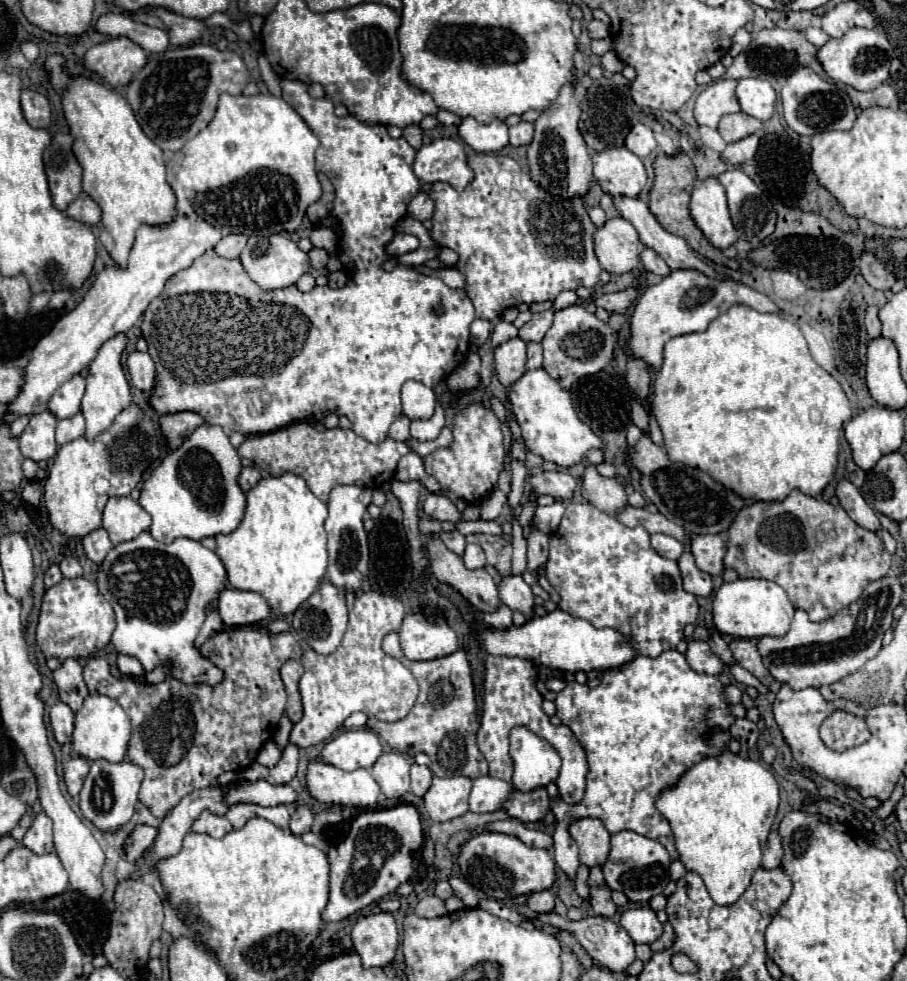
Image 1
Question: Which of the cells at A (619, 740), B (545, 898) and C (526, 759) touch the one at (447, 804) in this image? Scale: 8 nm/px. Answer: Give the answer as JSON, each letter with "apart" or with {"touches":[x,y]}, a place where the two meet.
{"A":"apart","B":"apart","C":"apart"}

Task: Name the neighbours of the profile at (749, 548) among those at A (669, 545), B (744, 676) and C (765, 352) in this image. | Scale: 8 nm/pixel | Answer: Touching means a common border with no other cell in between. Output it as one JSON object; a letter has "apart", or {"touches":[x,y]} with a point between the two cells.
{"A":"apart","B":"apart","C":{"touches":[786,497]}}

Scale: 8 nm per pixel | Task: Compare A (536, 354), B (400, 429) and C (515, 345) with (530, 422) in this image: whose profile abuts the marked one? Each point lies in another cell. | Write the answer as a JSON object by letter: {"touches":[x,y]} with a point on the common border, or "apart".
{"A":{"touches":[533,369]},"B":"apart","C":{"touches":[516,379]}}

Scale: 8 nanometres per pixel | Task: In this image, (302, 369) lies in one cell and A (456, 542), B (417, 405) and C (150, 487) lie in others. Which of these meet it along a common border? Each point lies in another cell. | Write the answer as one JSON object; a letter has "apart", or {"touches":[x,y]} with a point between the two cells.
{"A":"apart","B":{"touches":[401,390]},"C":{"touches":[218,426]}}

